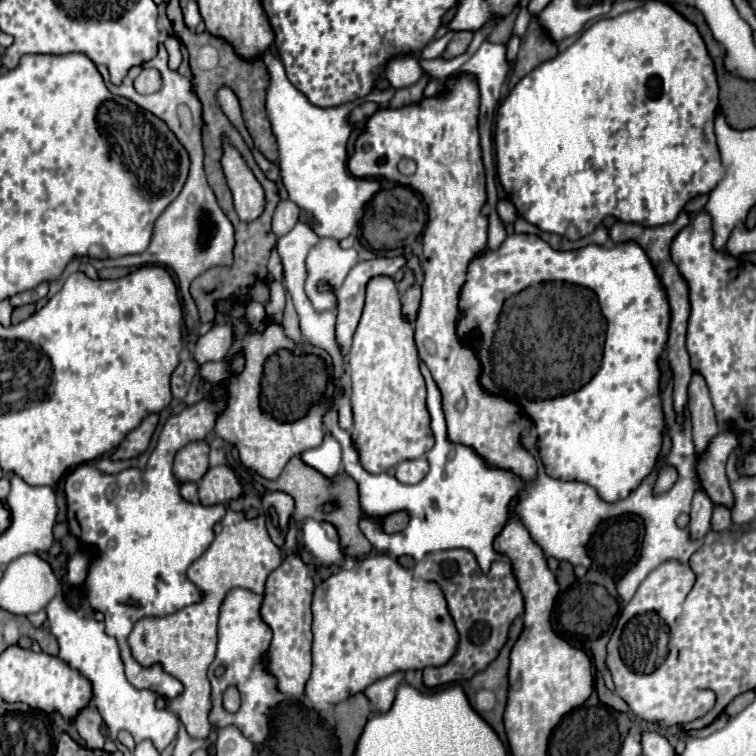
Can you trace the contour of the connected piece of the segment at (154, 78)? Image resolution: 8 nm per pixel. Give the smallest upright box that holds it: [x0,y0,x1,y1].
[135,68,161,94]

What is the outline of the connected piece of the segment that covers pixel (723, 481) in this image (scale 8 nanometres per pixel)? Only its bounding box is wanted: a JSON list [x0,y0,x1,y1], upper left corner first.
[695,432,739,506]

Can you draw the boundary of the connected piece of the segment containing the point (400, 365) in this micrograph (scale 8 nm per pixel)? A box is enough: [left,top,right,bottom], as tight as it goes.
[349,276,433,474]

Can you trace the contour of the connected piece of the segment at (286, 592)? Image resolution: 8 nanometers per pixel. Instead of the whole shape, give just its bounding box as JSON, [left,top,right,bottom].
[261,554,311,698]

